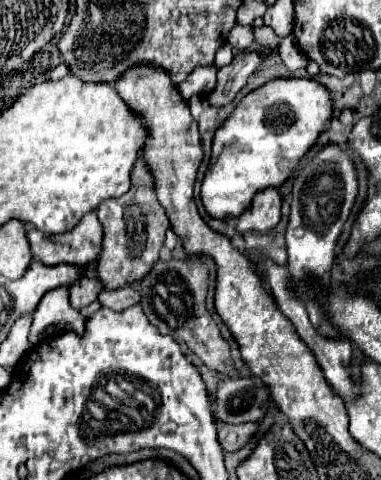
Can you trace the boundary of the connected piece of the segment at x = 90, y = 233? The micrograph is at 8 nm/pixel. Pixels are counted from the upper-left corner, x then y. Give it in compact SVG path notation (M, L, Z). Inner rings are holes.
M96 212L86 214L78 226L66 234L44 236L36 228L26 230L34 258L46 266L56 264L94 264L100 254L102 244L102 224L96 218Z

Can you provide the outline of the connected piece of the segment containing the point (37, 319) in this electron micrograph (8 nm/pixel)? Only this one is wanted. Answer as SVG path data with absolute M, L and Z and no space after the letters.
M54 288L52 292L46 292L46 296L40 300L34 312L28 342L36 344L40 330L50 324L58 324L62 330L74 330L78 332L78 336L82 336L82 332L86 330L86 318L68 302L68 288Z

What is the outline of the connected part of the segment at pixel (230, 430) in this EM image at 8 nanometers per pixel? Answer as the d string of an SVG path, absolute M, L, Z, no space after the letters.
M218 420L218 440L226 452L236 452L248 444L248 440L258 432L258 422L246 424L226 424Z

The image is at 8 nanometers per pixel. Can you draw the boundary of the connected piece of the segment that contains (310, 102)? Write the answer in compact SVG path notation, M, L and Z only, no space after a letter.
M276 78L244 96L214 136L210 166L200 190L206 212L220 220L238 218L256 192L280 188L330 126L332 116L330 90L312 78Z

